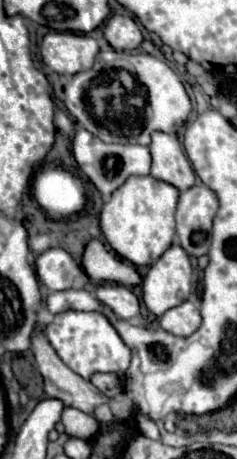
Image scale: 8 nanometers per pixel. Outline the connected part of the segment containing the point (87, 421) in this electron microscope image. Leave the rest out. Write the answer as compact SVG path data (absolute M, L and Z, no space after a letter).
M66 408L62 412L62 424L64 424L64 434L66 436L82 438L82 440L92 438L100 428L100 424L90 414L84 414L76 408Z

